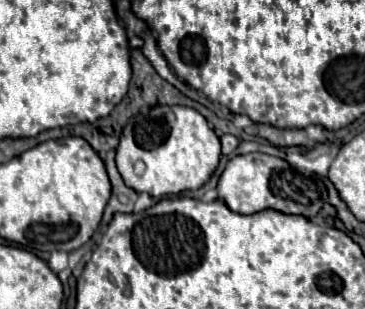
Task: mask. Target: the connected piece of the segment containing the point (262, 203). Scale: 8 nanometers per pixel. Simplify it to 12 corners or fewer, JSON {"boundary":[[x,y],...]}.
{"boundary":[[261,152],[231,158],[217,194],[229,210],[315,216],[313,172]]}

